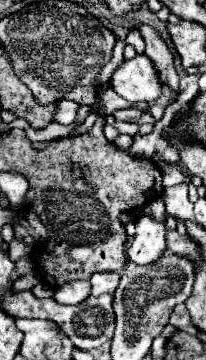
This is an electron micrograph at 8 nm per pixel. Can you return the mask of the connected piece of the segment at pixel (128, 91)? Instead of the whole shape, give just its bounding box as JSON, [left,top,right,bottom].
[111,54,161,104]

